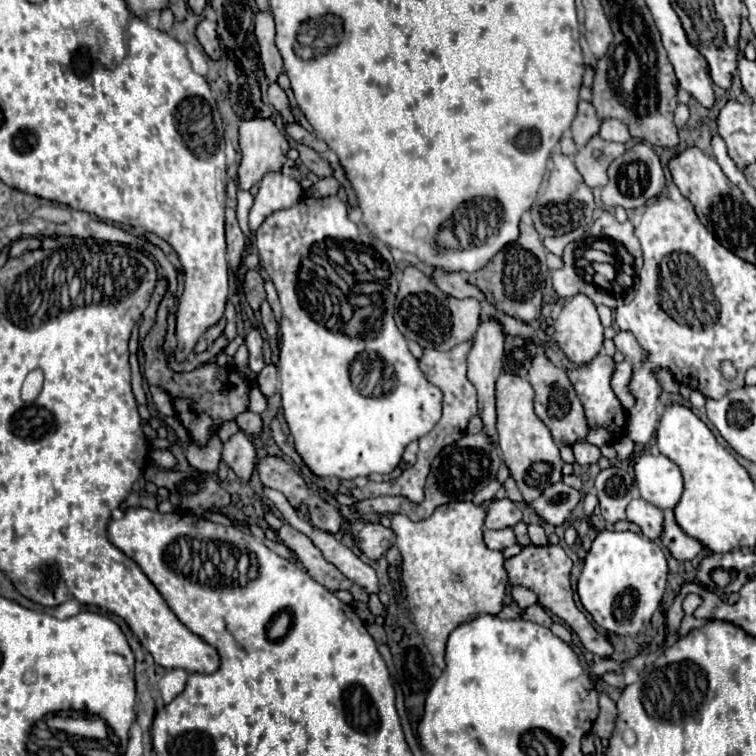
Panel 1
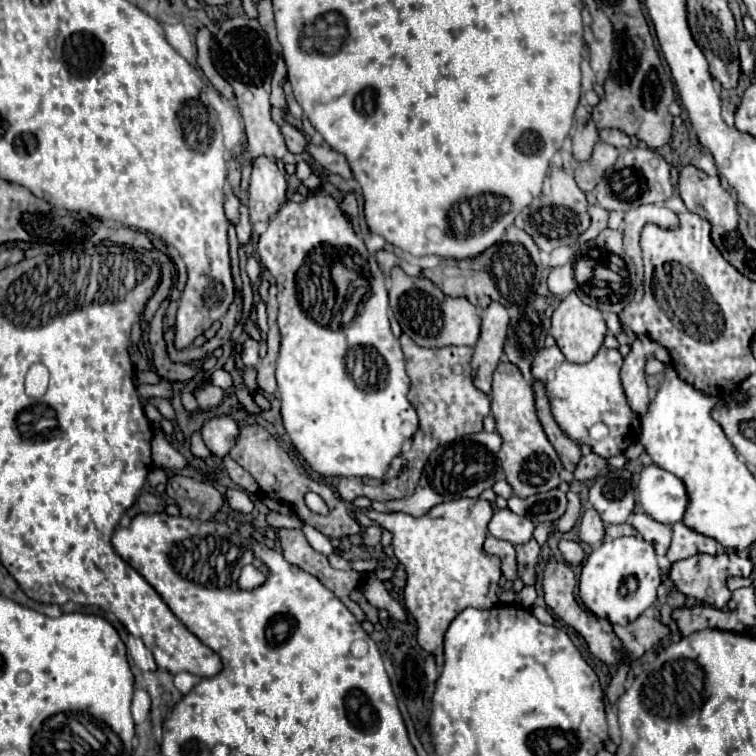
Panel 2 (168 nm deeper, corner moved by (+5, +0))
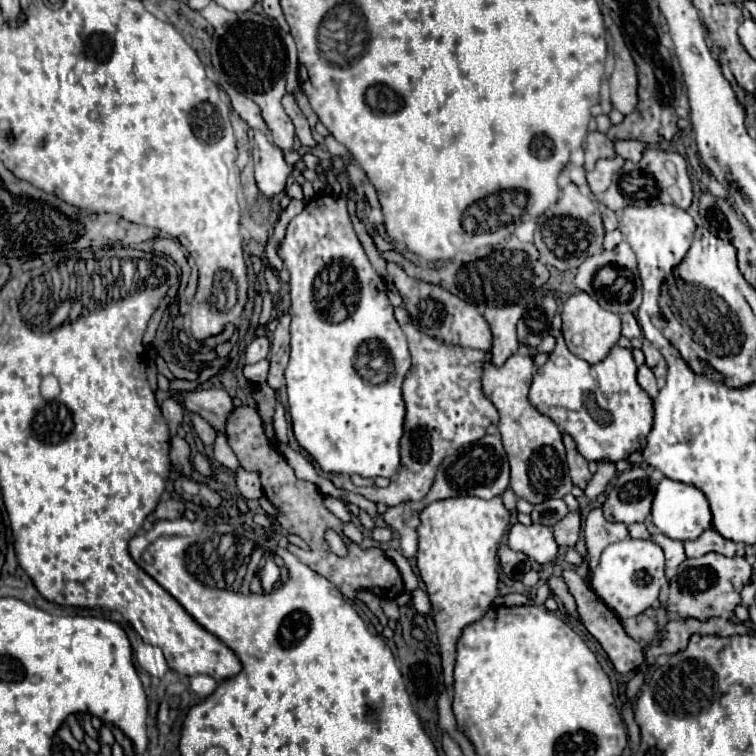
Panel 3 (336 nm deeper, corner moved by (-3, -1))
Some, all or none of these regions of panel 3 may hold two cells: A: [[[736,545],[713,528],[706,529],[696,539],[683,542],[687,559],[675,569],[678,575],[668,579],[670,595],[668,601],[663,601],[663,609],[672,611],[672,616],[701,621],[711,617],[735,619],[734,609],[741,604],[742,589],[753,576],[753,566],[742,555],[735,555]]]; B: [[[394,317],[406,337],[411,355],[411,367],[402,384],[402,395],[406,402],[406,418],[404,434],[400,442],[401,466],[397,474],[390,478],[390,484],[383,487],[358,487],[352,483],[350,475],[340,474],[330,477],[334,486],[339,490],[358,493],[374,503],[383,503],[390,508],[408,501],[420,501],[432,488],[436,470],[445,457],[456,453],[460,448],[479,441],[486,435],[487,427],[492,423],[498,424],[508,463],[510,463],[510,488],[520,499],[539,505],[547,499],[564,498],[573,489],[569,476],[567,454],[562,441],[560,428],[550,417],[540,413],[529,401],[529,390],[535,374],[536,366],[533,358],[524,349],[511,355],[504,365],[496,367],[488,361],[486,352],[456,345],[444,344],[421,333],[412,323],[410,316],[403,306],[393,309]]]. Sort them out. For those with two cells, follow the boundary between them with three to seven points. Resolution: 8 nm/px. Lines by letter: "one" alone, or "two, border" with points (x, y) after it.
A: two, border (735, 555), (725, 556), (718, 552), (710, 551), (701, 556), (687, 558)
B: two, border (489, 363), (483, 368), (481, 388), (498, 413), (498, 424)

